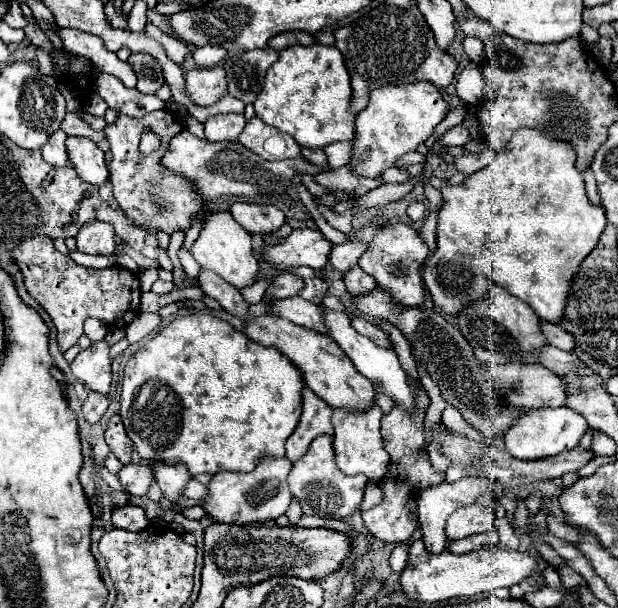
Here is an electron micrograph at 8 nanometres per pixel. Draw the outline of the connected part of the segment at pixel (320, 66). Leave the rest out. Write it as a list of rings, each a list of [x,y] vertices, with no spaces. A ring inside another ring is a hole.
[[[323,44],[289,46],[279,52],[279,60],[269,68],[263,90],[255,100],[255,112],[265,124],[269,124],[285,134],[291,134],[299,146],[315,150],[315,148],[325,148],[333,142],[351,140],[353,122],[357,118],[357,114],[349,112],[351,96],[353,96],[351,76],[345,68],[343,54],[335,46],[323,46]]]

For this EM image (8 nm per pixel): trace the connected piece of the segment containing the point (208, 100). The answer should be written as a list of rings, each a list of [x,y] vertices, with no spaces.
[[[221,66],[185,72],[187,94],[199,106],[213,106],[227,94],[227,76]]]

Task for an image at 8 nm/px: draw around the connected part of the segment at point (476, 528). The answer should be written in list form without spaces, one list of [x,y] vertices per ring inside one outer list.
[[[469,504],[449,516],[445,532],[449,540],[459,540],[479,532],[489,532],[493,530],[493,524],[495,524],[495,514],[489,514],[485,508],[477,504]]]

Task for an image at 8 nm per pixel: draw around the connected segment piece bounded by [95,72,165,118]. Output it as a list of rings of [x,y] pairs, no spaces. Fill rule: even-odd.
[[[101,72],[95,82],[97,94],[111,106],[117,108],[120,114],[141,118],[150,112],[163,109],[165,102],[153,94],[143,94],[138,90],[131,90],[113,78],[111,74]]]

